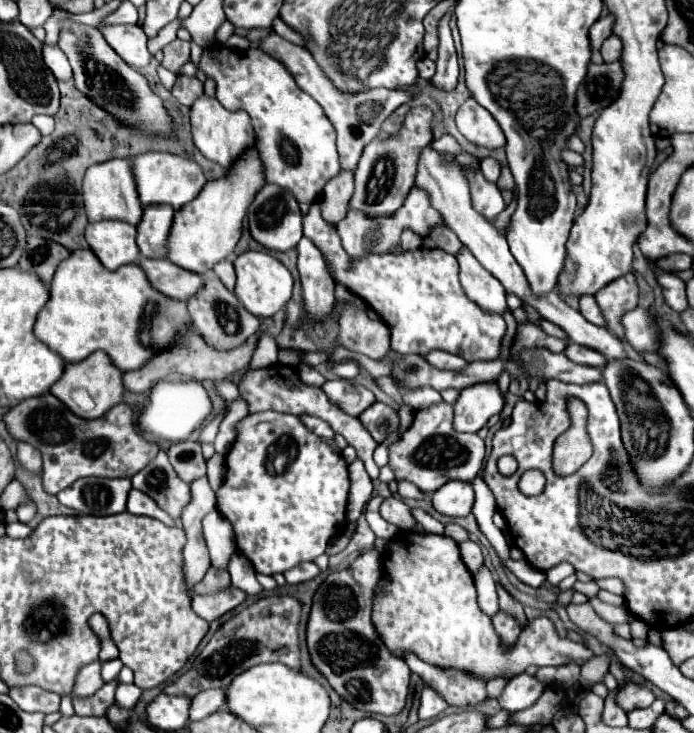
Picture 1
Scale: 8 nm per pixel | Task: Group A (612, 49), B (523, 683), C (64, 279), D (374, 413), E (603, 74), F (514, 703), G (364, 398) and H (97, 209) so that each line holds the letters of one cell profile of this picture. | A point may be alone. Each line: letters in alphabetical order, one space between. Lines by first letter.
A
B F
C
D
E
G
H

